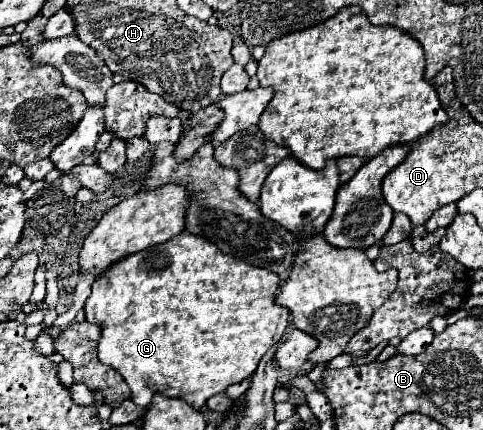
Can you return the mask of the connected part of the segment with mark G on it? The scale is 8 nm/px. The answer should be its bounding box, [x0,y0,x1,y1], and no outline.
[84,231,290,409]

